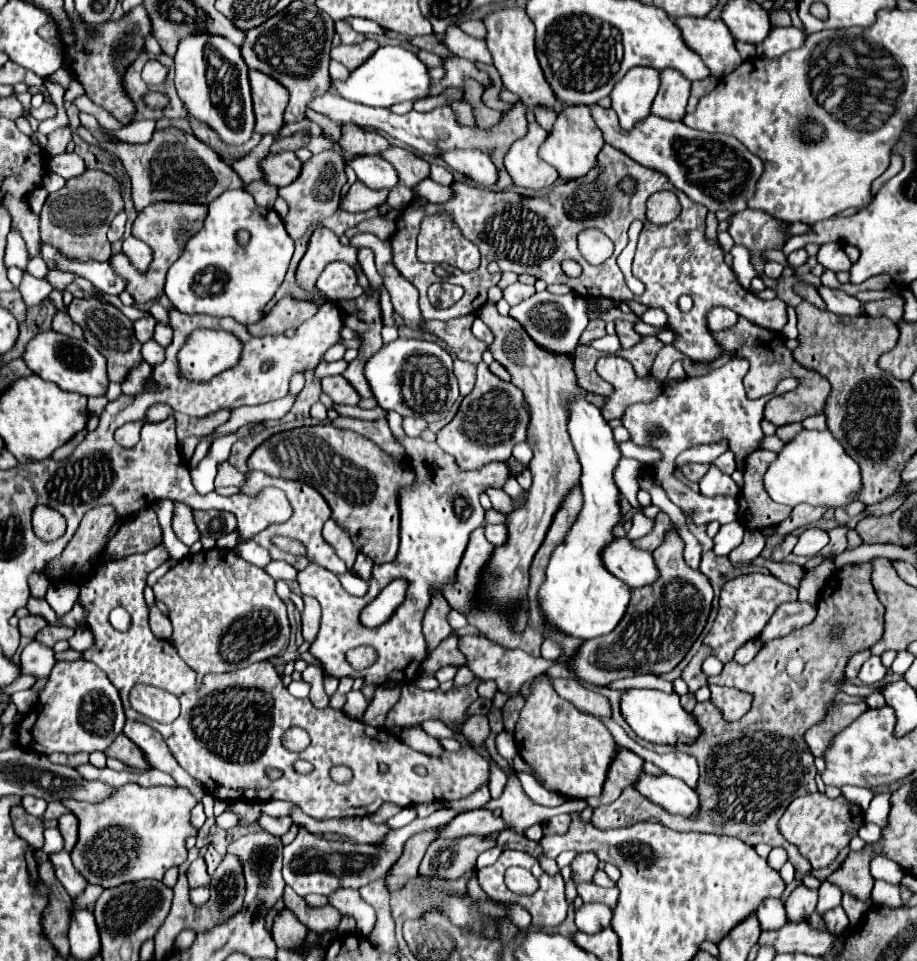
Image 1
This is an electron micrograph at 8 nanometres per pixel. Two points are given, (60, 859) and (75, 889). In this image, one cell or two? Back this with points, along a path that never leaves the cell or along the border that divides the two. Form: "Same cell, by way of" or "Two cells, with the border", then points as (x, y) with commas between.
Same cell, by way of (71, 877)

